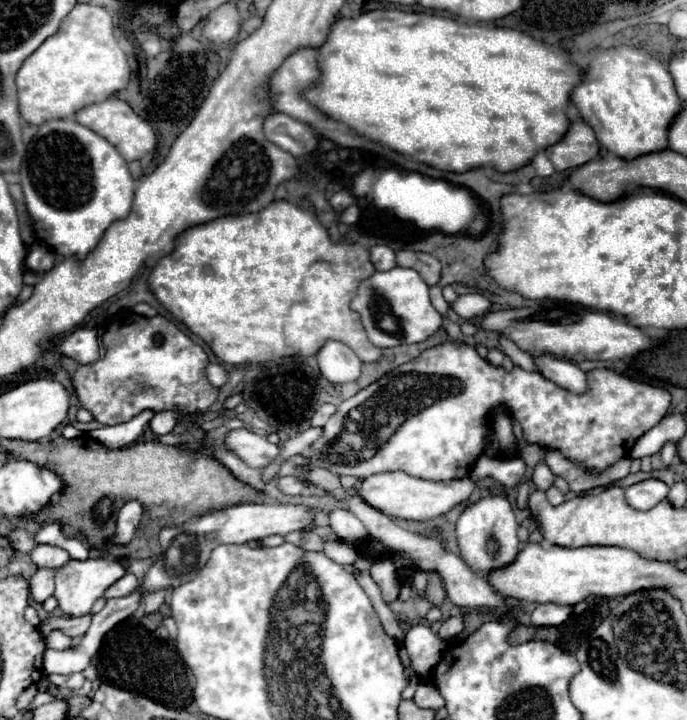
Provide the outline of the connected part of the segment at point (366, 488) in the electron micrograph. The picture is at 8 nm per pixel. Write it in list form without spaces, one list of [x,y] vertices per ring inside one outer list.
[[[387,472],[379,476],[369,476],[363,480],[359,488],[359,496],[363,496],[373,508],[379,508],[389,516],[397,516],[405,520],[421,520],[421,522],[451,512],[461,502],[467,502],[471,492],[473,492],[473,482],[469,478],[449,480],[449,482],[429,482],[423,478],[413,478],[405,472]]]

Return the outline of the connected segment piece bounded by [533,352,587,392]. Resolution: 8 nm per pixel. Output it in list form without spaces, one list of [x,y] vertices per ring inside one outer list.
[[[541,354],[541,356],[533,356],[537,370],[551,382],[559,384],[561,388],[567,388],[571,392],[585,392],[587,388],[587,380],[585,380],[585,372],[575,366],[569,360],[559,360],[553,354]]]

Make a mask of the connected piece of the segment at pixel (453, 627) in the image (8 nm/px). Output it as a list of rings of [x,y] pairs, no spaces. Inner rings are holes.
[[[453,616],[453,618],[449,618],[449,620],[443,622],[443,626],[439,628],[437,636],[441,640],[447,640],[447,638],[455,638],[461,632],[463,632],[463,618],[461,616]]]

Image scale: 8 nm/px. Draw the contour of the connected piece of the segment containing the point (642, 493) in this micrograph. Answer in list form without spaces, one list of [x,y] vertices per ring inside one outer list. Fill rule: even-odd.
[[[645,480],[625,490],[625,500],[635,510],[651,510],[655,504],[663,502],[669,494],[669,486],[661,480]]]

